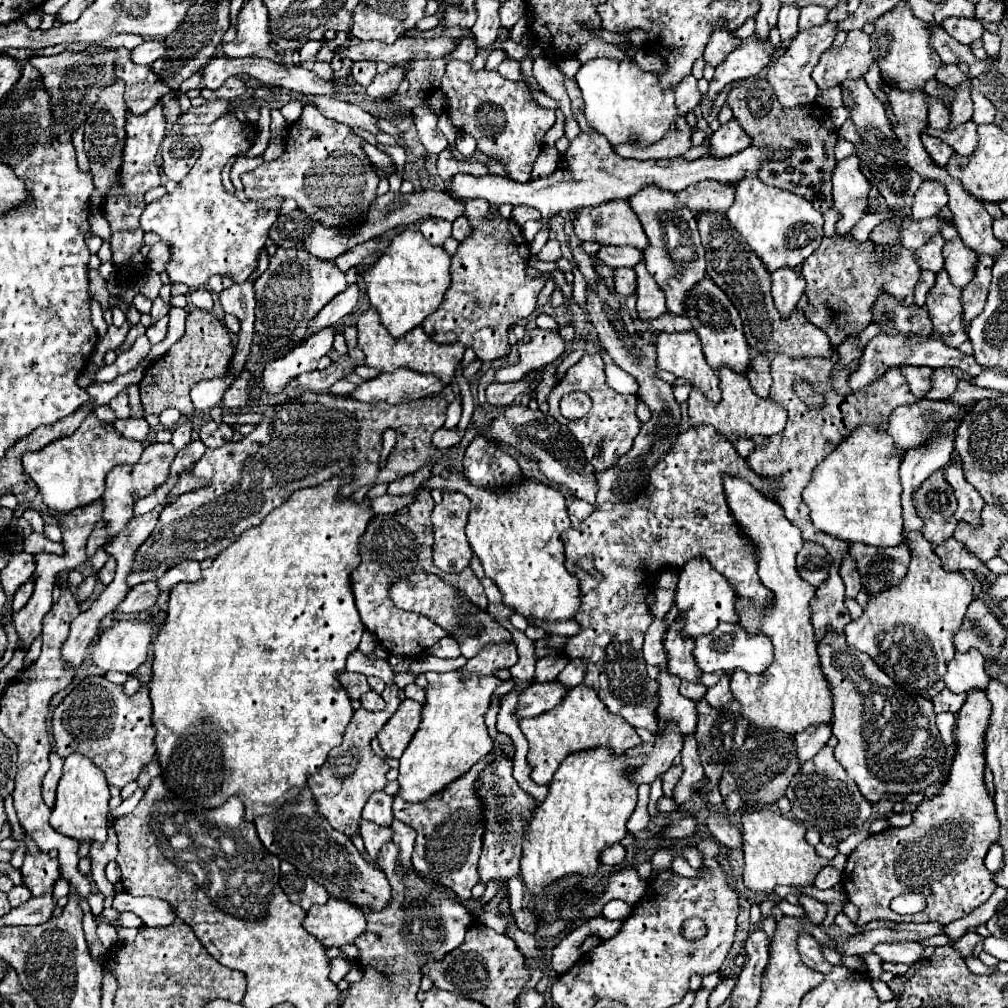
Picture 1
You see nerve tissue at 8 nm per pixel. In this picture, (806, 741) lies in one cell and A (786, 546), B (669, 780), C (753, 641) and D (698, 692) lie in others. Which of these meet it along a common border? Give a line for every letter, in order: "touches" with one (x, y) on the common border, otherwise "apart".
A: touches (811, 727)
B: apart
C: apart
D: apart

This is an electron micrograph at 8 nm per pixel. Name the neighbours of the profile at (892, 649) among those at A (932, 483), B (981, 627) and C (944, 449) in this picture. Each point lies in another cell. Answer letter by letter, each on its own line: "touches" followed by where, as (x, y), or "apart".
A: touches (927, 540)
B: touches (960, 626)
C: touches (913, 532)

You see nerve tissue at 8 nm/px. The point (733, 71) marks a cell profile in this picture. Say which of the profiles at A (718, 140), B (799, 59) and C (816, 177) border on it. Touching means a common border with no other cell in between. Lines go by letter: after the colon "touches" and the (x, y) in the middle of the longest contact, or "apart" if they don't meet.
A: apart
B: touches (772, 58)
C: touches (752, 76)

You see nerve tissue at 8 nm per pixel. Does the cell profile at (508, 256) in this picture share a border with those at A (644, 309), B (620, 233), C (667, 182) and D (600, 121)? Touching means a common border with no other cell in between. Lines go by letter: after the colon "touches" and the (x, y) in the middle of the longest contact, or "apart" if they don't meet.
A: apart
B: apart
C: touches (487, 204)
D: apart

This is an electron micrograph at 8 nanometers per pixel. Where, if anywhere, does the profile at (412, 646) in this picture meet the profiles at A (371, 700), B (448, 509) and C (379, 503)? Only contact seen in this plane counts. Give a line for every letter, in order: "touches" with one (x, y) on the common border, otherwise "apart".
A: apart
B: touches (432, 546)
C: touches (400, 508)

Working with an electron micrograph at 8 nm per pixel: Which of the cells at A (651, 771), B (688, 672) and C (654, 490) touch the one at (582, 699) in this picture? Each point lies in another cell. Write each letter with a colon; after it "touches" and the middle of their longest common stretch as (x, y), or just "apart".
A: touches (632, 747)
B: apart
C: touches (606, 706)

